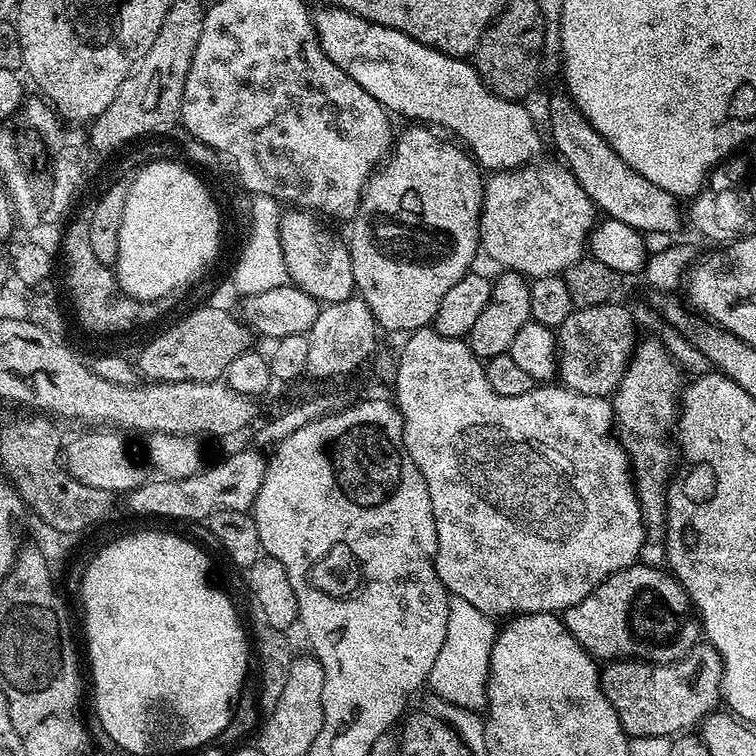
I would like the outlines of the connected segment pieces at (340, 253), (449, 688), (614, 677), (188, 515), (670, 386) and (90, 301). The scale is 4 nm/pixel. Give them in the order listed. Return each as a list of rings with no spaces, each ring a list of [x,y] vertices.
[[[288,210],[281,215],[280,241],[282,242],[283,260],[286,262],[287,272],[289,274],[291,283],[296,285],[297,288],[300,288],[304,292],[310,294],[310,296],[315,298],[319,303],[333,304],[334,302],[346,301],[351,299],[355,293],[352,259],[349,256],[347,245],[342,240],[339,241],[328,229],[324,228],[319,222],[322,223],[313,213],[310,213],[306,210]]]
[[[452,596],[449,599],[446,639],[442,642],[442,650],[434,662],[434,670],[430,670],[427,683],[429,689],[433,688],[445,700],[445,705],[473,710],[487,705],[490,654],[497,631],[498,624],[493,617],[482,614],[482,610],[470,606],[470,602],[462,602],[462,598]]]
[[[700,642],[688,655],[674,664],[650,664],[631,658],[605,663],[600,674],[600,689],[606,694],[610,706],[614,706],[614,714],[618,714],[618,722],[622,722],[629,737],[675,737],[677,734],[695,729],[711,712],[717,711],[722,700],[720,683],[723,673],[724,663],[718,650],[714,650],[714,646],[710,643]]]
[[[259,447],[244,448],[217,464],[201,467],[199,472],[190,478],[149,479],[147,482],[127,493],[128,508],[140,516],[165,516],[168,520],[200,520],[207,521],[216,511],[240,511],[251,513],[254,502],[258,498],[258,490],[262,490],[262,478],[266,478],[268,456]]]
[[[652,338],[652,340],[641,339],[637,343],[636,348],[632,352],[632,358],[628,361],[628,368],[622,374],[620,384],[616,388],[615,392],[612,393],[610,399],[612,401],[612,419],[614,421],[614,431],[619,439],[620,444],[624,447],[624,453],[628,455],[628,462],[632,465],[632,478],[636,482],[636,497],[640,503],[640,509],[642,510],[642,518],[644,519],[644,526],[647,531],[644,533],[644,545],[640,551],[640,560],[643,563],[651,564],[653,566],[660,566],[665,563],[664,559],[664,519],[668,513],[668,486],[674,479],[674,471],[672,467],[675,466],[676,460],[678,464],[678,452],[674,447],[674,429],[678,419],[678,413],[680,410],[680,401],[682,399],[682,383],[680,384],[680,376],[682,377],[682,369],[679,364],[673,360],[672,355],[666,350],[666,346],[659,338]]]
[[[87,219],[70,221],[68,229],[64,232],[64,241],[60,244],[61,250],[64,251],[64,264],[68,267],[64,272],[64,280],[68,283],[68,296],[72,299],[72,308],[76,311],[77,322],[88,332],[128,332],[139,324],[148,324],[151,320],[158,319],[167,310],[169,301],[167,299],[135,300],[119,291],[113,269],[103,265],[94,254],[93,247],[90,246],[90,228]]]

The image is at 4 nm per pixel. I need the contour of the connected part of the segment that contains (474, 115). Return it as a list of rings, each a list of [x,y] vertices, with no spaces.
[[[341,8],[315,9],[314,23],[326,58],[350,74],[389,113],[397,112],[408,122],[422,121],[445,133],[453,132],[448,134],[467,149],[481,169],[489,168],[487,171],[492,174],[537,159],[540,132],[531,114],[523,103],[494,95],[476,72],[475,63],[442,54],[402,34],[402,30],[371,24]]]

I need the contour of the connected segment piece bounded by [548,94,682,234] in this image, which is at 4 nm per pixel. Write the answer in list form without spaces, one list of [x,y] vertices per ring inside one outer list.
[[[567,94],[556,96],[548,104],[548,124],[552,127],[552,140],[560,151],[563,163],[586,190],[592,203],[607,219],[626,222],[642,234],[648,232],[676,232],[682,224],[682,204],[662,186],[654,186],[638,174],[608,145],[606,138],[590,126],[590,122],[576,108]]]

